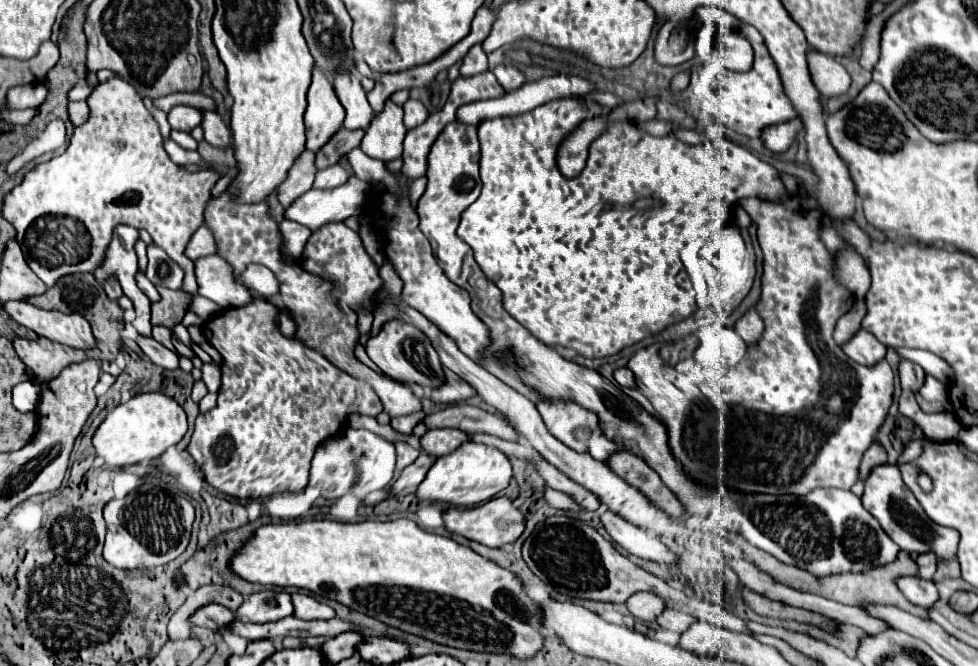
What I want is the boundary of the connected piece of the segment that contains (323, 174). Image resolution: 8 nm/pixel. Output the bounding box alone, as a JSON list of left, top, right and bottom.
[313,164,349,188]

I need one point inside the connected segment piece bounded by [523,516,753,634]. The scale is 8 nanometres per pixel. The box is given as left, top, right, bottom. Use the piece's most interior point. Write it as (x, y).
(573, 557)

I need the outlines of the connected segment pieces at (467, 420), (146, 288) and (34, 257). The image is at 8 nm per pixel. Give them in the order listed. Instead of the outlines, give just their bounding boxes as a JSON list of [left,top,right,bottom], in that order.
[[423,402,519,440],[137,270,159,302],[1,78,219,296]]

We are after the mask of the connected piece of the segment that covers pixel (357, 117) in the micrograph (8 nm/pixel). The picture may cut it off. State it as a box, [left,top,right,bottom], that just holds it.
[333,74,373,130]

